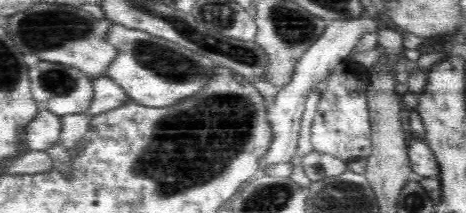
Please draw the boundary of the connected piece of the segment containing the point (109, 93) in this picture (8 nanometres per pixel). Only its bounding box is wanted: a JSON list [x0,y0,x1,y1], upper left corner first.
[88,76,132,115]

